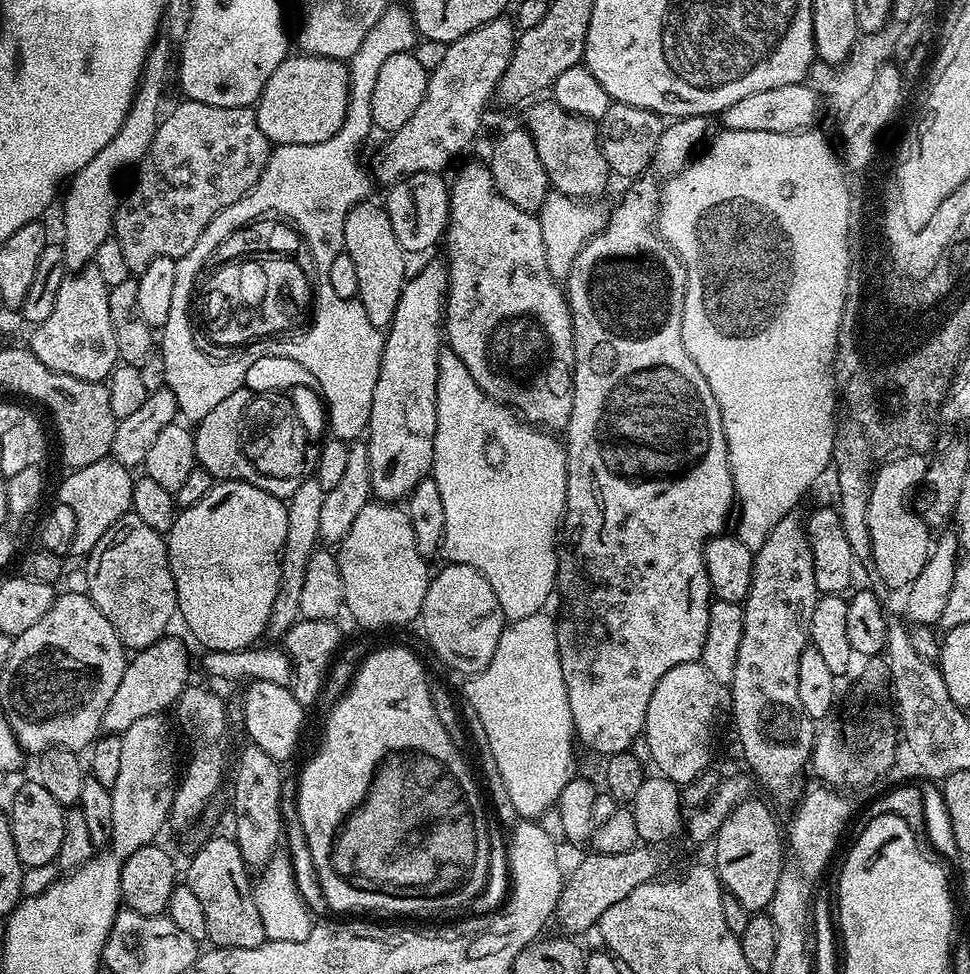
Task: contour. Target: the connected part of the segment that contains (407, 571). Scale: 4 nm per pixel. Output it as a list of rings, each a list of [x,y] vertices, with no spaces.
[[[392,502],[362,506],[349,533],[338,544],[344,608],[364,628],[396,628],[419,617],[426,598],[429,561],[418,551],[407,511]]]

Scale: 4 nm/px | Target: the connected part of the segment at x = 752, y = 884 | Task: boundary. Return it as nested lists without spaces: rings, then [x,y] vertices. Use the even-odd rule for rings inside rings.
[[[756,799],[743,800],[737,808],[733,808],[726,822],[722,822],[722,826],[716,831],[714,841],[716,847],[714,867],[716,875],[720,877],[723,891],[736,898],[749,914],[760,914],[767,909],[774,898],[774,890],[778,886],[778,878],[786,859],[786,844],[782,839],[782,828],[776,825],[775,814],[762,801]]]

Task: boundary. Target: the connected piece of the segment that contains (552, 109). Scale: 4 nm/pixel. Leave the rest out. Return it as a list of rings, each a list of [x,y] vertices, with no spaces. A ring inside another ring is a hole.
[[[545,98],[541,104],[533,103],[528,112],[526,127],[528,133],[534,138],[534,144],[538,150],[538,158],[542,158],[542,166],[548,175],[549,185],[561,196],[573,196],[575,200],[592,202],[595,196],[600,196],[608,188],[610,171],[603,150],[600,148],[598,128],[593,121],[584,116],[575,116],[573,112],[567,112],[562,106],[558,106],[551,99]]]

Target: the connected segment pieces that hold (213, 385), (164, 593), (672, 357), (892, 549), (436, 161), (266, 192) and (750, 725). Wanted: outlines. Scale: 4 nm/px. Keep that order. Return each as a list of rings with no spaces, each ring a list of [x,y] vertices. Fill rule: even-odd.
[[[204,232],[202,238],[186,255],[176,261],[178,278],[174,278],[174,298],[170,302],[170,318],[166,318],[162,335],[158,340],[158,356],[164,360],[165,378],[164,383],[167,391],[172,392],[176,398],[176,405],[181,417],[189,416],[192,422],[198,422],[222,402],[234,390],[245,387],[246,380],[240,372],[216,372],[215,355],[209,354],[198,343],[198,336],[192,333],[192,320],[188,317],[188,299],[192,296],[192,287],[197,287],[197,277],[203,273],[205,264],[212,258],[214,247],[213,233]]]
[[[129,514],[118,518],[102,538],[94,546],[94,550],[86,557],[88,569],[84,572],[84,580],[88,583],[86,594],[106,614],[110,626],[118,634],[118,638],[123,642],[125,649],[139,650],[149,648],[154,642],[158,642],[169,631],[168,623],[172,616],[177,615],[176,610],[176,587],[174,586],[174,574],[170,570],[168,561],[168,545],[165,537],[161,533],[151,529],[142,522],[141,518]]]
[[[637,179],[631,185],[633,188],[621,198],[620,205],[613,210],[612,217],[608,220],[608,225],[605,228],[603,225],[591,236],[580,253],[573,258],[566,277],[566,299],[568,313],[572,315],[572,341],[576,361],[572,375],[572,409],[568,427],[562,432],[568,477],[562,543],[556,558],[556,582],[558,600],[560,596],[564,603],[564,617],[556,620],[556,633],[562,678],[566,678],[572,725],[576,728],[575,739],[579,743],[581,740],[590,751],[601,752],[601,757],[604,758],[629,751],[641,739],[646,722],[646,706],[650,706],[650,694],[654,694],[654,686],[662,682],[662,674],[666,674],[666,670],[674,670],[674,666],[695,664],[699,661],[702,646],[706,642],[708,615],[714,599],[706,574],[704,547],[709,540],[725,531],[724,523],[731,512],[733,515],[736,500],[732,467],[728,461],[728,443],[718,402],[714,402],[714,394],[710,394],[710,386],[706,386],[702,370],[694,366],[694,358],[686,354],[686,346],[682,342],[682,306],[686,284],[684,263],[656,229],[662,192],[661,189],[656,189],[654,181],[646,179]]]
[[[905,451],[903,454],[896,454],[898,456],[894,457],[893,460],[888,460],[884,465],[877,467],[875,469],[874,475],[871,477],[870,483],[872,489],[870,490],[870,498],[868,499],[868,525],[870,526],[870,538],[872,539],[872,558],[870,561],[871,567],[876,567],[876,572],[880,575],[880,580],[888,588],[900,588],[900,590],[907,589],[910,584],[918,578],[918,574],[922,572],[922,568],[926,566],[928,560],[928,555],[930,551],[930,538],[928,540],[928,535],[930,535],[930,529],[927,524],[925,524],[923,518],[920,516],[919,512],[916,511],[915,507],[910,503],[910,496],[908,500],[908,492],[915,493],[917,489],[923,485],[924,475],[928,469],[929,457],[922,452],[910,452]]]
[[[507,15],[494,18],[478,30],[470,30],[462,38],[458,38],[452,44],[445,47],[442,54],[442,62],[431,69],[428,77],[428,93],[424,95],[422,106],[414,110],[413,116],[397,132],[391,133],[384,144],[384,153],[376,156],[372,160],[371,175],[383,186],[391,186],[403,180],[410,174],[419,172],[438,172],[443,173],[444,167],[455,158],[459,152],[464,152],[468,148],[468,143],[476,136],[476,131],[480,128],[480,119],[484,116],[484,107],[488,104],[488,99],[493,99],[498,82],[512,61],[512,51],[516,48],[518,39],[518,29]]]
[[[407,7],[387,8],[382,18],[374,22],[370,34],[366,34],[365,41],[362,46],[358,46],[348,64],[348,109],[343,126],[336,131],[334,138],[326,138],[326,142],[281,144],[273,147],[268,157],[268,167],[264,169],[256,185],[242,198],[238,198],[238,202],[228,208],[227,214],[219,217],[214,228],[217,237],[229,236],[257,218],[275,214],[297,228],[308,244],[315,245],[316,212],[343,214],[357,202],[369,199],[370,176],[365,169],[365,173],[360,169],[356,159],[360,156],[360,147],[368,136],[368,128],[370,129],[370,93],[374,90],[378,70],[382,70],[386,58],[390,58],[390,54],[412,52],[417,43],[418,33],[411,11]]]
[[[793,510],[788,512],[778,522],[778,526],[774,526],[774,530],[770,530],[770,534],[766,538],[766,542],[762,542],[762,546],[755,549],[754,559],[752,561],[752,581],[750,582],[750,590],[748,596],[744,599],[744,625],[742,626],[742,642],[738,646],[738,662],[734,666],[734,678],[730,685],[732,691],[732,720],[736,723],[736,736],[740,739],[740,752],[744,755],[744,760],[748,763],[747,771],[769,792],[770,795],[776,796],[776,800],[780,804],[795,805],[799,801],[802,793],[805,791],[804,772],[806,776],[806,765],[812,759],[812,748],[816,744],[817,725],[808,717],[806,710],[802,706],[802,698],[800,697],[800,659],[802,654],[810,646],[808,635],[810,634],[810,617],[814,614],[814,606],[818,599],[816,591],[816,579],[814,578],[814,558],[810,550],[810,542],[808,541],[808,529],[806,527],[805,517],[799,516],[799,511]]]

